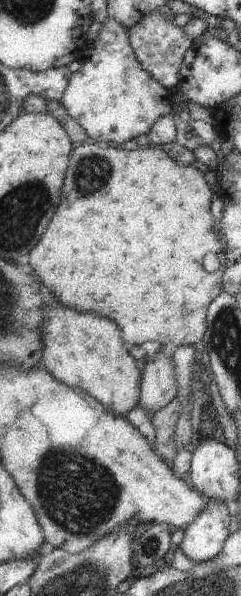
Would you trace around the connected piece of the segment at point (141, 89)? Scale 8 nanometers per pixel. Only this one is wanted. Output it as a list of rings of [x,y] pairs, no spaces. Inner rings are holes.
[[[113,20],[102,24],[103,28],[96,41],[90,44],[91,49],[87,51],[81,68],[71,74],[60,103],[66,108],[70,117],[82,126],[90,139],[104,145],[122,145],[139,135],[146,135],[159,117],[172,114],[176,95],[173,90],[166,89],[157,79],[144,71],[131,46],[128,30]]]

